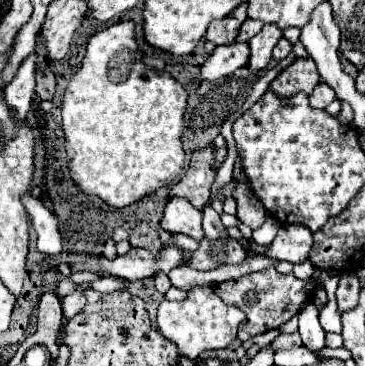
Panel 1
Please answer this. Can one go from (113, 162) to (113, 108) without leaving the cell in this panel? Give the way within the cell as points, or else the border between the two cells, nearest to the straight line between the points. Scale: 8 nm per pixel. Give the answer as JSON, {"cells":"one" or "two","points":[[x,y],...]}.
{"cells":"one","points":[[111,134]]}

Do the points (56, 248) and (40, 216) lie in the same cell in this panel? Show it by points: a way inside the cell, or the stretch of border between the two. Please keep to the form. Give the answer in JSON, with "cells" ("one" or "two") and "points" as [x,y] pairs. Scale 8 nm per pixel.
{"cells":"one","points":[[48,231]]}

